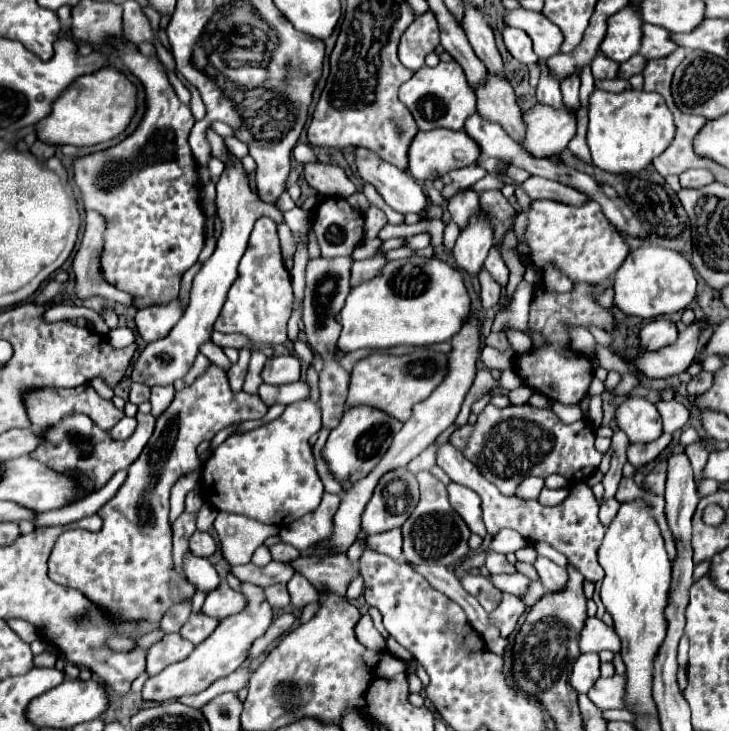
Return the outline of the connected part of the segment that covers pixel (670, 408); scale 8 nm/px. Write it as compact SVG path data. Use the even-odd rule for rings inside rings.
M659 400L655 406L657 406L659 414L661 414L665 432L681 430L687 424L687 420L689 420L689 410L677 400L669 400L669 402L661 402Z

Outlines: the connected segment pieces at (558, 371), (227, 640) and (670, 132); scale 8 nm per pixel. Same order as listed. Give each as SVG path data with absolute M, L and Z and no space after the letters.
M607 278L603 284L599 284L599 288L591 288L589 284L575 284L571 292L567 294L549 294L549 292L541 292L533 302L531 302L531 312L529 312L529 326L537 332L541 332L547 340L547 344L539 346L537 350L515 358L515 366L519 376L523 378L523 382L533 388L535 392L541 392L543 396L567 404L567 406L575 406L579 404L581 398L585 398L589 382L593 378L591 374L591 360L585 358L583 354L573 354L567 356L569 350L569 334L565 330L565 326L599 326L603 330L609 330L613 324L613 318L609 316L609 312L605 308L601 308L599 304L595 304L595 294L599 294L603 288L611 286L611 278Z
M229 574L225 580L227 580L227 584L233 590L239 590L241 594L245 594L245 598L247 598L247 610L223 618L219 622L219 628L205 642L201 642L193 650L193 654L189 658L185 658L183 662L177 662L177 664L169 664L167 670L163 670L157 676L149 678L145 682L145 686L143 686L143 698L145 700L165 702L165 700L173 700L173 698L181 698L181 696L203 692L217 678L223 678L223 676L235 672L245 662L247 648L253 644L253 640L259 638L259 636L263 636L263 632L267 630L267 626L273 620L273 610L265 602L263 588L259 588L255 584L249 584L249 582L239 582L233 574Z
M595 90L589 96L587 144L593 164L609 172L639 172L659 156L675 136L673 116L663 96L645 90L625 90L621 94Z

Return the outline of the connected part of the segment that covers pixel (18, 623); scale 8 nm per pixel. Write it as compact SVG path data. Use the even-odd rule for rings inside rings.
M13 618L13 620L9 620L7 624L9 624L9 628L11 628L25 644L31 644L31 642L35 642L35 640L39 638L37 630L35 630L31 624L27 624L27 622L19 620L19 618Z

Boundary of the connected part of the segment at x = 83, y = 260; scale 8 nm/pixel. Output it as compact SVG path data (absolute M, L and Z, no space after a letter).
M87 212L83 240L71 264L71 274L75 278L75 296L79 300L89 300L99 296L129 306L131 296L103 282L99 272L99 246L103 246L103 218L97 212Z

